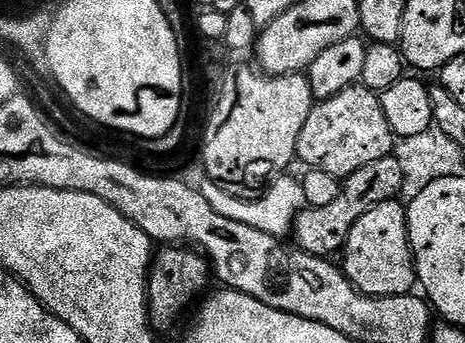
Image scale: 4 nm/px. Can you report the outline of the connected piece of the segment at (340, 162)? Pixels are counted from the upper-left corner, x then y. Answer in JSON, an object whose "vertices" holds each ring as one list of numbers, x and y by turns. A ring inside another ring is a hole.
{"vertices":[[361,83,334,95,334,99,313,104,302,135,298,135,296,156,299,164,308,169,326,171,343,179,370,163,378,163,378,159,393,156,392,144,390,123,386,123,379,96]]}

